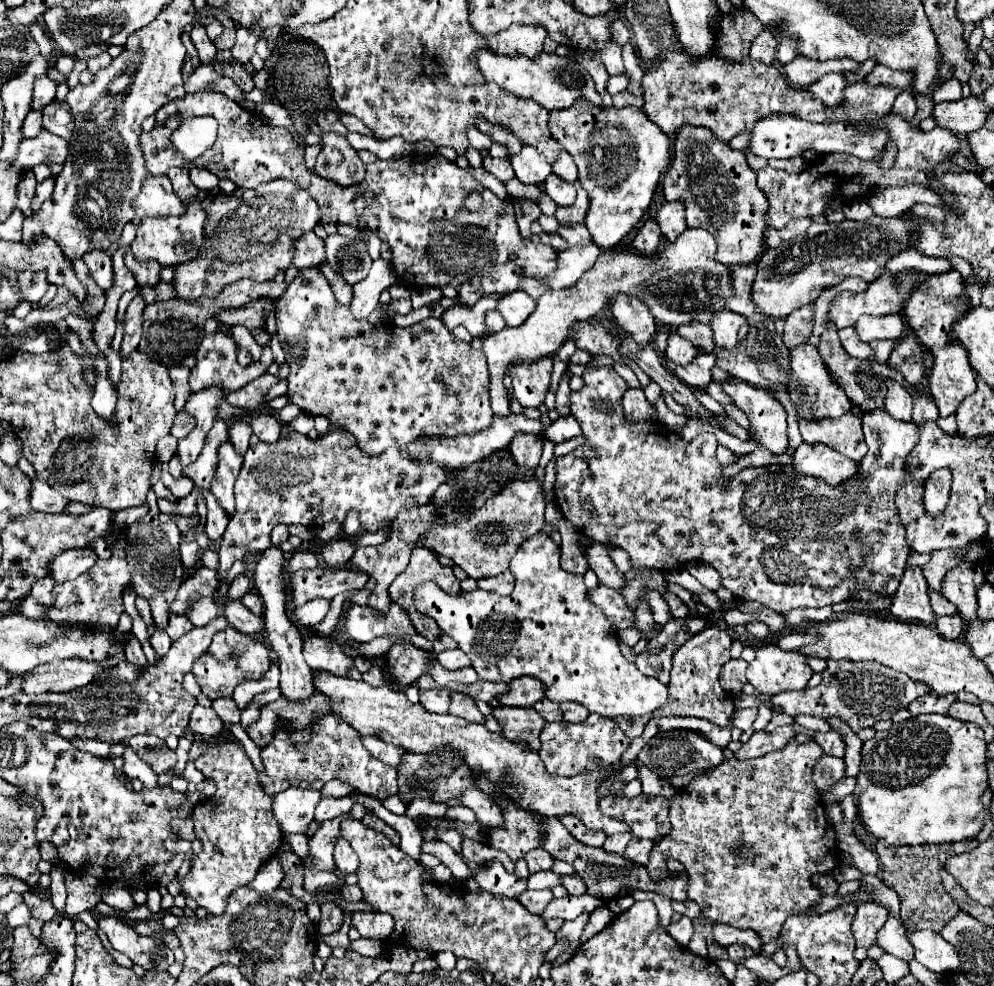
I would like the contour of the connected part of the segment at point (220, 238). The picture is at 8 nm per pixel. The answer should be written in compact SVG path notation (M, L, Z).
M274 180L254 190L236 188L232 194L208 196L202 200L202 208L208 214L204 232L210 232L210 238L204 240L204 246L198 252L198 258L186 264L174 266L172 284L176 288L176 298L186 302L196 302L202 296L218 296L226 284L242 280L242 278L250 278L254 282L266 282L274 278L278 270L286 270L290 266L294 240L298 240L304 232L312 230L320 218L318 204L310 198L310 194L288 180Z

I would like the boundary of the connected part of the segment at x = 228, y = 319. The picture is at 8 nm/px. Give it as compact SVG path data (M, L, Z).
M256 298L256 300L248 302L246 306L240 306L240 308L224 310L216 318L226 326L242 324L250 332L252 330L266 330L266 316L264 316L264 300L262 298Z

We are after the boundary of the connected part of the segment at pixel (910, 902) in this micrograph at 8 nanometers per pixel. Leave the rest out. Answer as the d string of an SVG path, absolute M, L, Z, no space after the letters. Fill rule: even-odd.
M884 840L876 842L876 854L884 872L884 882L894 888L900 896L900 918L908 932L914 930L934 930L940 932L958 912L958 904L946 894L940 880L940 870L946 866L948 856L958 856L970 852L978 846L978 840L964 840L952 844L936 846L890 846Z

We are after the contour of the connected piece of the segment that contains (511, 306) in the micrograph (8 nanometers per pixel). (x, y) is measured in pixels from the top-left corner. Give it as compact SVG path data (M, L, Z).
M522 290L506 294L498 300L498 312L502 314L506 326L522 324L532 310L534 310L534 300Z

